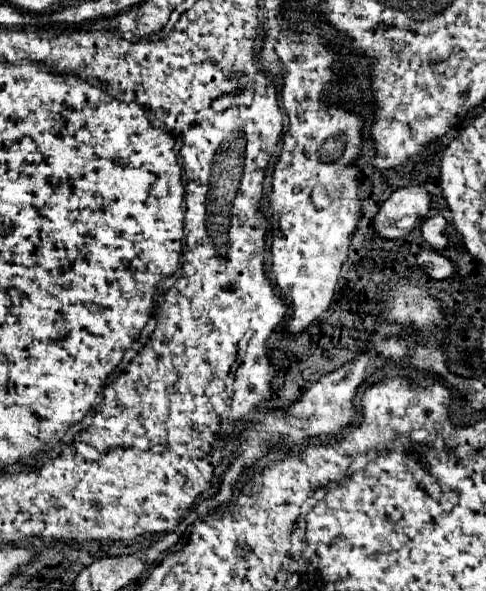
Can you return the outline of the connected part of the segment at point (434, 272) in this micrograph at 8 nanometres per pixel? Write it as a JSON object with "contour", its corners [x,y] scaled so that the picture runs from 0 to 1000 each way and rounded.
{"contour":[[[862,425],[858,428],[858,448],[887,469],[887,472],[920,472],[936,462],[936,448],[903,431],[899,425]]]}

